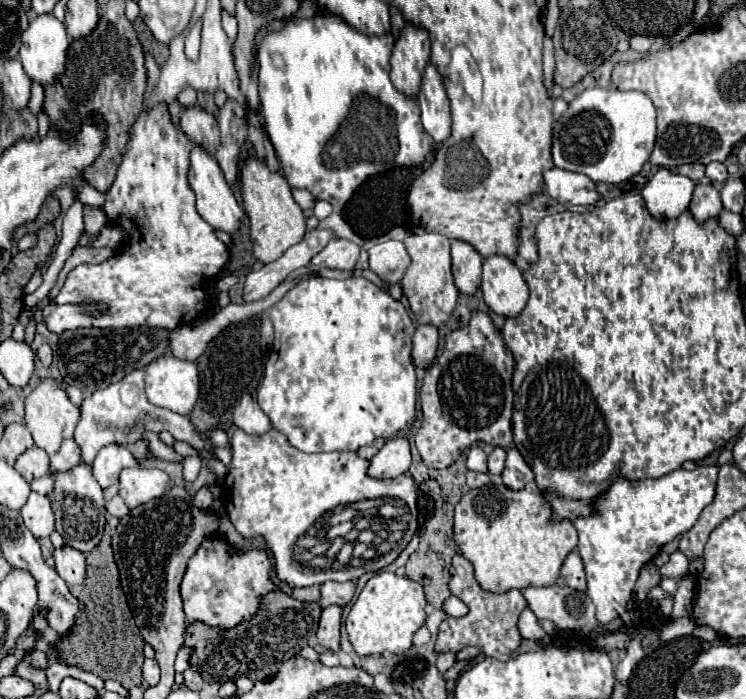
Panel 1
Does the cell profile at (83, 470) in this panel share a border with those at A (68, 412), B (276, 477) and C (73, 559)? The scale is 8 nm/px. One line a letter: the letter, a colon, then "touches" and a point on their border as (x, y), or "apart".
A: apart
B: apart
C: touches (75, 548)

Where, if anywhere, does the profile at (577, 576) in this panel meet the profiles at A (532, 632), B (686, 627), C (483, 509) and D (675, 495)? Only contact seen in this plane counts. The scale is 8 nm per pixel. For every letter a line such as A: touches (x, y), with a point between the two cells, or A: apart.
A: apart
B: apart
C: touches (563, 562)
D: touches (583, 567)

